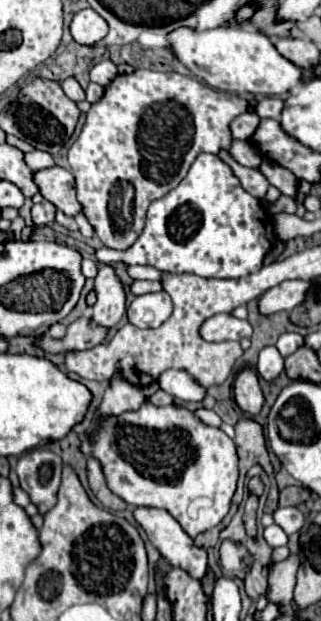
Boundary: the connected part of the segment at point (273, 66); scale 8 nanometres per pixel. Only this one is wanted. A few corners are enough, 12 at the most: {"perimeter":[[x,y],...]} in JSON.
{"perimeter":[[180,26],[170,50],[210,88],[284,96],[300,68],[262,32]]}

